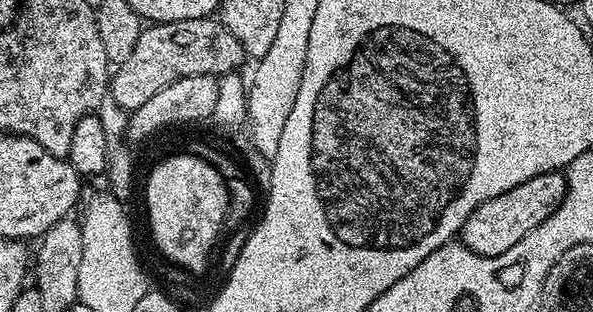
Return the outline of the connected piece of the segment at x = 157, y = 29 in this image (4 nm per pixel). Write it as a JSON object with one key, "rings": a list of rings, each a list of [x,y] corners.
{"rings":[[[205,16],[167,24],[151,23],[143,27],[140,38],[136,38],[136,46],[129,58],[113,69],[108,96],[125,110],[133,110],[144,106],[152,94],[180,78],[221,78],[240,69],[242,60],[246,59],[244,46],[240,46],[238,39],[222,25],[221,19]]]}

